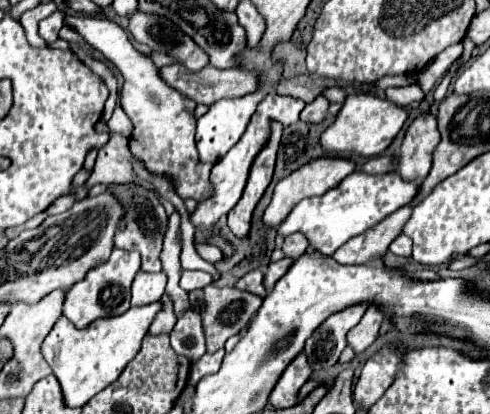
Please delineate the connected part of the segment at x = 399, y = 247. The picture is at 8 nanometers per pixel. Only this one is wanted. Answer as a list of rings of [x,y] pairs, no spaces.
[[[399,234],[399,236],[395,238],[395,242],[389,246],[389,250],[391,250],[393,254],[397,254],[397,256],[411,258],[411,246],[413,246],[411,238],[405,236],[405,234]]]

